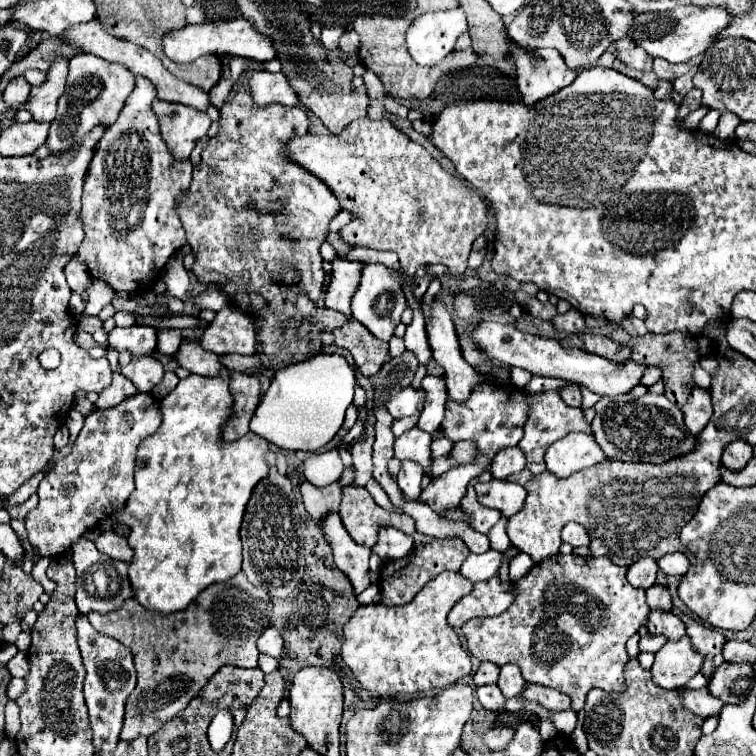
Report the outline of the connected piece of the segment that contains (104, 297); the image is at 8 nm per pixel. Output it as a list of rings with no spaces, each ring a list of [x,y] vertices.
[[[92,278],[86,290],[88,299],[86,308],[84,308],[84,314],[96,316],[108,302],[112,302],[114,290],[108,285],[108,283],[102,280]]]

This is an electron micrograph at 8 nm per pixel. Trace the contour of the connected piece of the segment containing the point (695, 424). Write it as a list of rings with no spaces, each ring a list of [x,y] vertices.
[[[696,386],[692,390],[692,396],[688,396],[684,408],[684,418],[686,418],[686,428],[692,434],[700,434],[702,428],[708,424],[712,418],[712,402],[710,402],[710,390]]]

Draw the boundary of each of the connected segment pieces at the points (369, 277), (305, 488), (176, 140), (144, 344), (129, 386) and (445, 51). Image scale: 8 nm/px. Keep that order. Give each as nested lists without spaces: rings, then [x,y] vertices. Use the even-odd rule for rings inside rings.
[[[384,264],[364,266],[362,280],[352,298],[352,316],[360,320],[378,340],[390,342],[390,338],[394,336],[394,328],[400,324],[404,308],[406,308],[406,296],[402,292],[402,286],[390,276],[390,270]]]
[[[304,480],[302,486],[300,486],[304,506],[306,506],[308,514],[316,522],[320,522],[328,512],[338,512],[340,490],[342,490],[342,486],[336,484],[336,482],[330,484],[330,486],[326,486],[326,488],[318,488],[318,486],[310,484],[308,480]]]
[[[156,100],[154,114],[158,116],[164,142],[178,160],[188,160],[196,142],[210,128],[208,114],[192,106]]]
[[[134,324],[130,328],[114,328],[108,338],[110,348],[130,350],[132,356],[142,356],[156,346],[156,328]]]
[[[114,372],[112,384],[98,394],[100,398],[98,398],[96,406],[98,406],[100,410],[112,408],[112,406],[120,404],[126,396],[132,396],[132,394],[138,394],[138,388],[136,388],[130,380],[126,380],[126,376],[120,376],[120,372]]]
[[[462,8],[424,12],[406,32],[408,52],[418,64],[434,66],[454,50],[456,38],[462,32],[466,32],[466,16]]]

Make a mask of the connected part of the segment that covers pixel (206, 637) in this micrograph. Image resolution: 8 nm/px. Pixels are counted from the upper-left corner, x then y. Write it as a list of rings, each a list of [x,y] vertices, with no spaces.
[[[238,572],[234,578],[226,582],[206,588],[186,610],[170,616],[148,612],[136,600],[126,600],[118,610],[108,614],[88,614],[90,624],[102,636],[116,638],[132,652],[134,666],[138,670],[136,692],[132,692],[126,702],[124,728],[120,738],[134,740],[138,736],[150,736],[160,728],[164,728],[168,720],[176,718],[190,704],[190,700],[198,696],[200,688],[204,688],[204,684],[208,684],[212,674],[216,674],[222,666],[234,664],[240,668],[256,668],[260,656],[256,640],[260,638],[260,632],[264,632],[264,628],[270,626],[270,618],[272,618],[272,600],[268,592],[252,586],[242,572]]]

